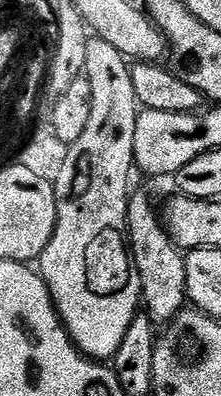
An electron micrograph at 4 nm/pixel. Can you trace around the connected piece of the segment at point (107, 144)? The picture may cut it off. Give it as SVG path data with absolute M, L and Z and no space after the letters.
M91 38L87 42L83 79L91 82L91 118L83 135L68 145L67 162L55 180L57 226L40 256L39 271L76 348L90 360L109 362L119 346L123 346L123 338L127 338L127 330L131 330L133 320L143 304L139 270L133 265L133 253L127 239L131 195L129 179L135 173L135 122L139 122L143 109L135 98L130 61L119 50L115 50L111 42L100 38Z

